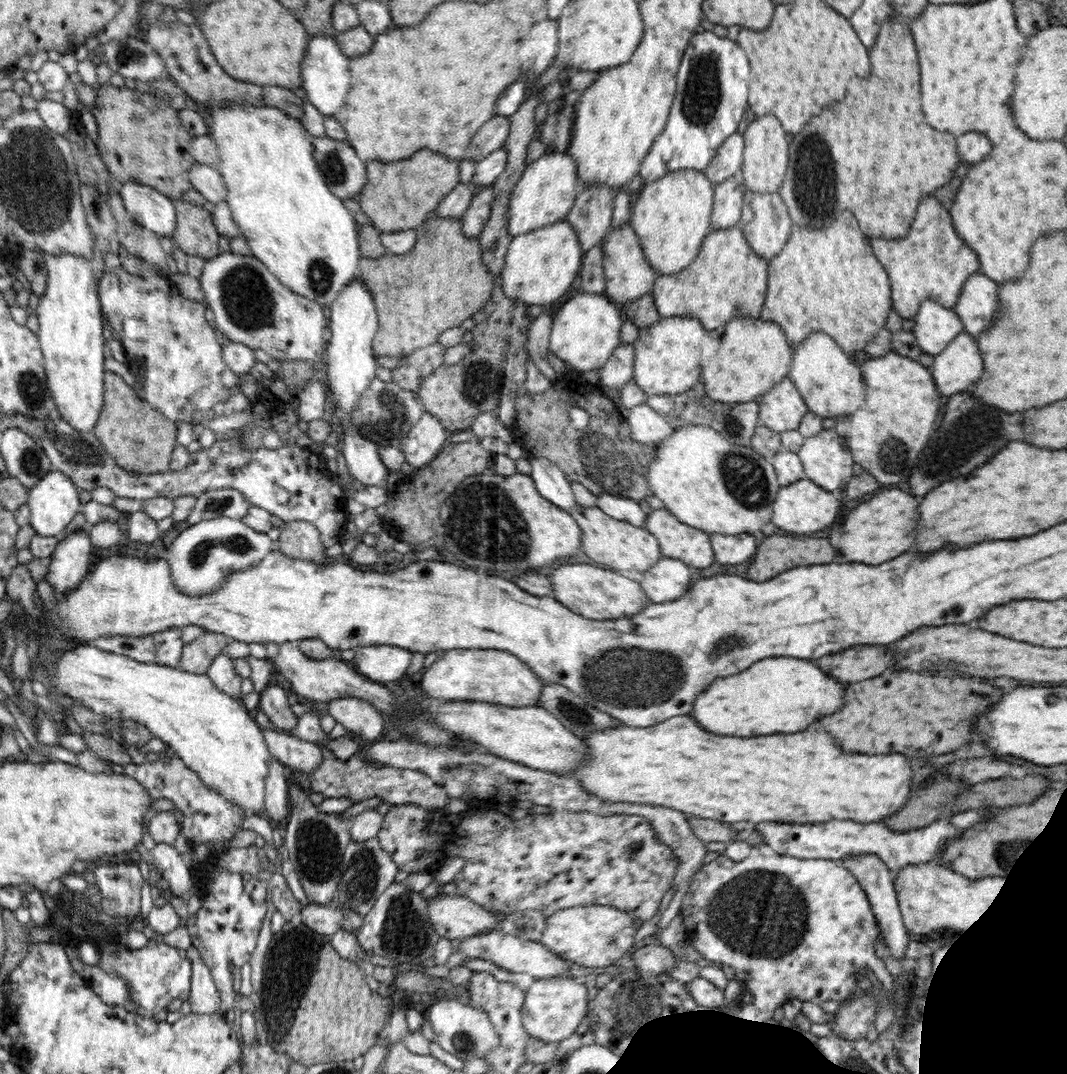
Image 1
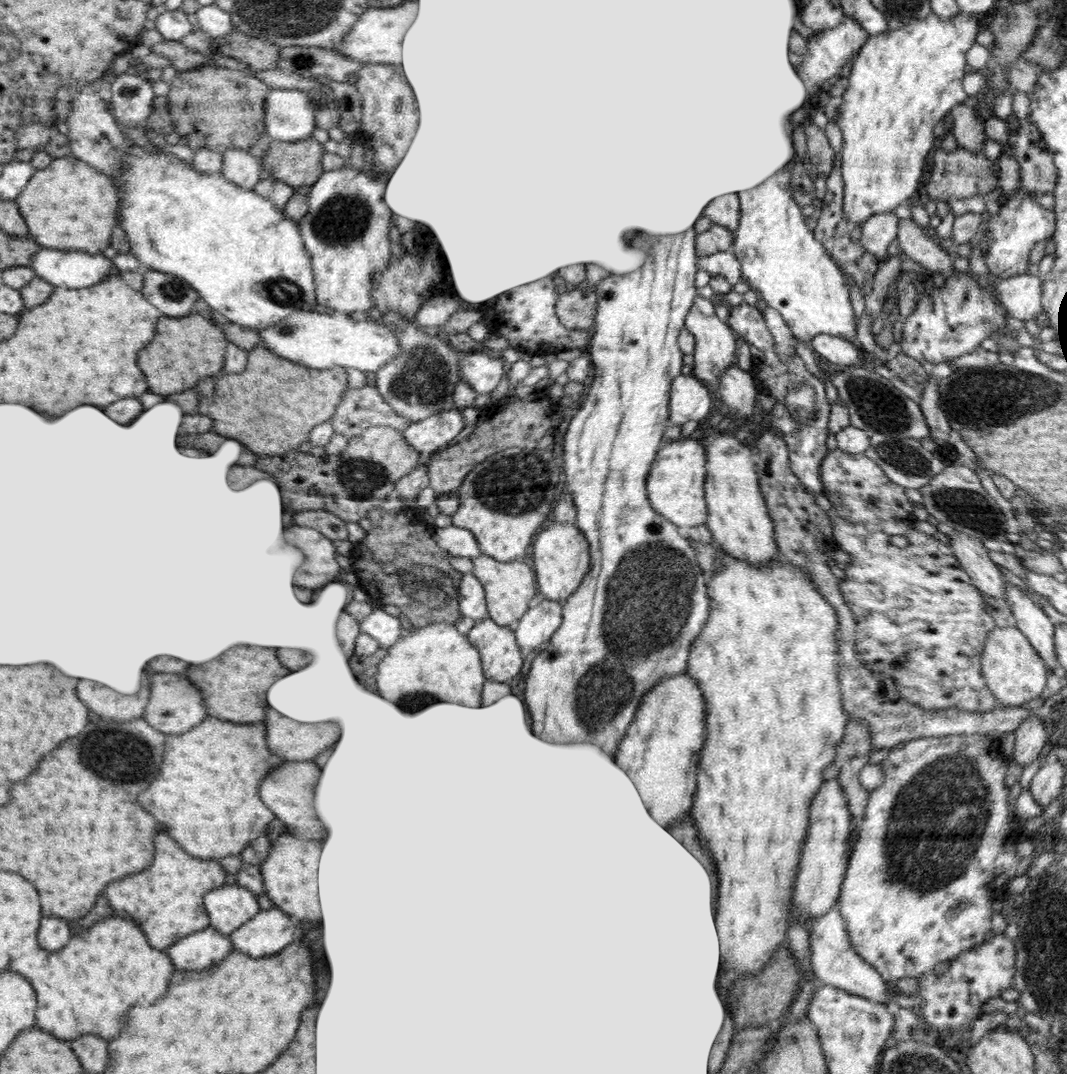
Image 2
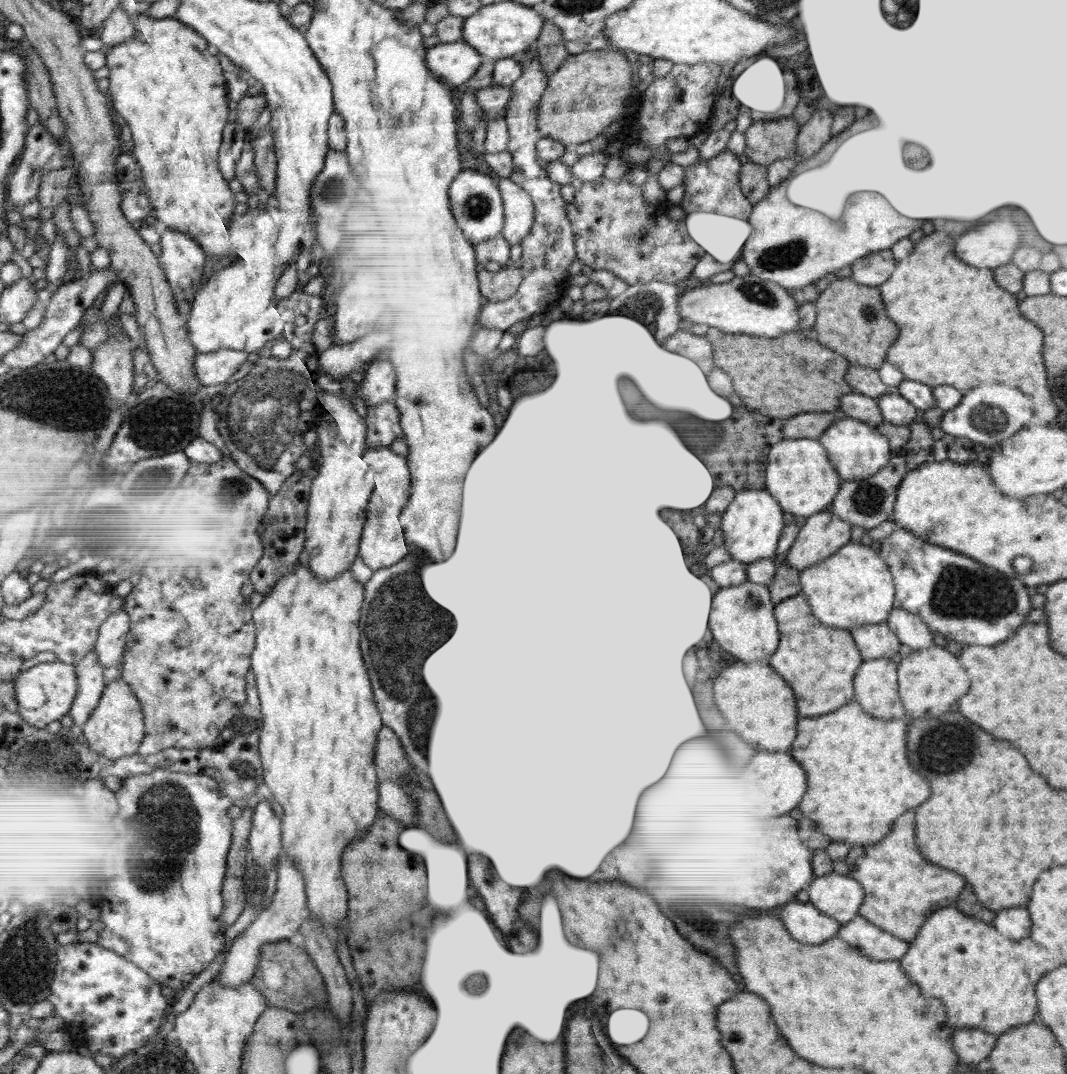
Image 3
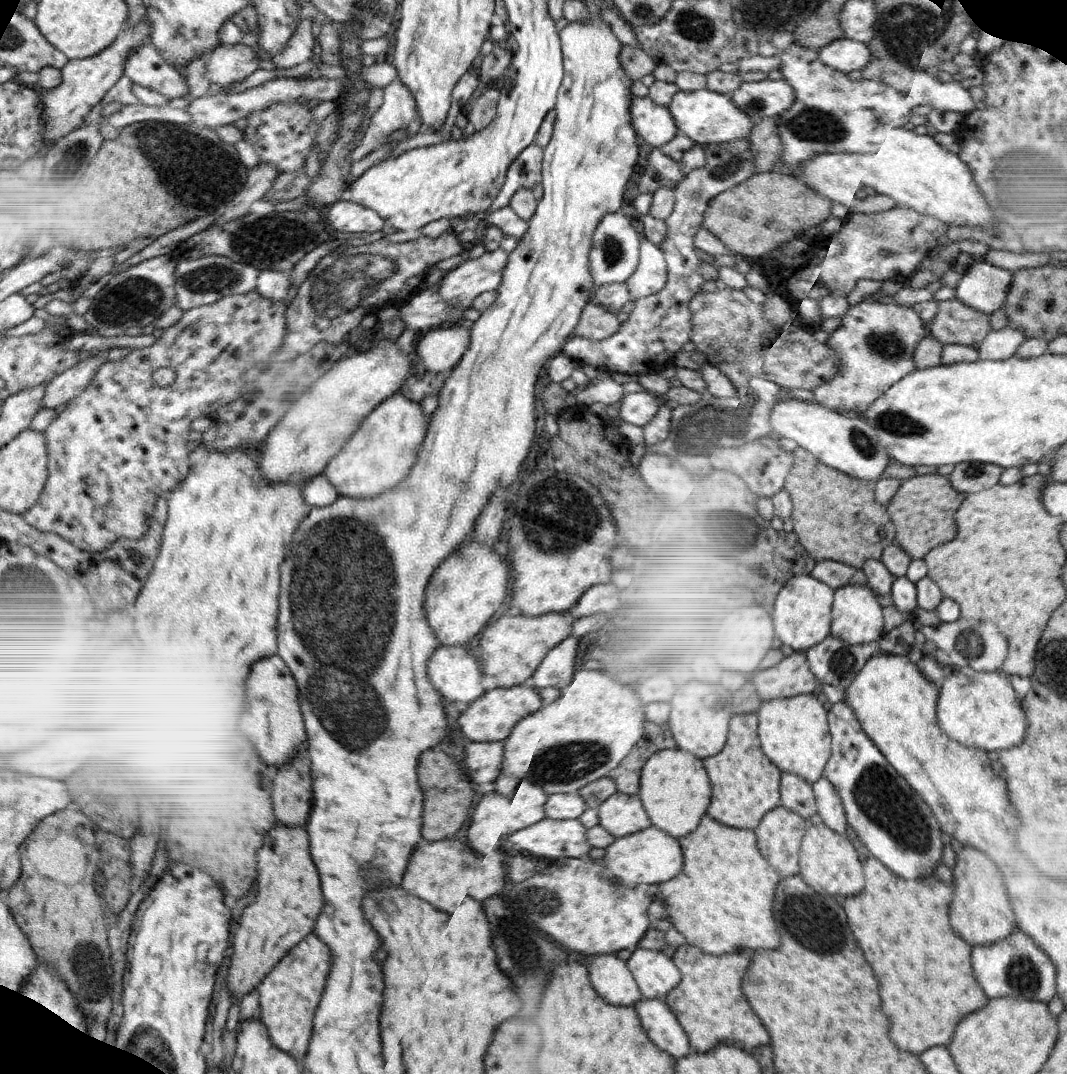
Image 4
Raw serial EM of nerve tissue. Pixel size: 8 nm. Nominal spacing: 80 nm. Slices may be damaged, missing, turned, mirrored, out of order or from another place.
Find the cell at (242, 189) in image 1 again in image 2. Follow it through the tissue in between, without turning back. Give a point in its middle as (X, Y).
(189, 225)

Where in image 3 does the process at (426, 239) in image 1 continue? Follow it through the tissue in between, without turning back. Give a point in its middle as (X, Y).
(783, 376)

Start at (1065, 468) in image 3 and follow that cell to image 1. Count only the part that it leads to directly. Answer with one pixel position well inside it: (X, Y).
(602, 29)

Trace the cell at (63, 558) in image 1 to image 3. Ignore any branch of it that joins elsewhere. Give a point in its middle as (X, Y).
(457, 62)

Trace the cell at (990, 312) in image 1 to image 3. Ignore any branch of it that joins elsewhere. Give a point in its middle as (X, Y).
(878, 945)

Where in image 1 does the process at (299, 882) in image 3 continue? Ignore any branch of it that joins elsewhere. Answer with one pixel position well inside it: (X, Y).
(874, 877)

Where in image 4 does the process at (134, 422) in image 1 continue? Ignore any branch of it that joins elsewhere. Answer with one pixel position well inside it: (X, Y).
(759, 214)

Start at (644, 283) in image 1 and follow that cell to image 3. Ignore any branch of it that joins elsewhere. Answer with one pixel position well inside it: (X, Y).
(824, 533)

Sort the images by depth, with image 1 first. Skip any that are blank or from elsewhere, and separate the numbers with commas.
1, 2, 4, 3

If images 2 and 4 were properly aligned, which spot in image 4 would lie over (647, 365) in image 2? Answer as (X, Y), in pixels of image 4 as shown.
(496, 340)

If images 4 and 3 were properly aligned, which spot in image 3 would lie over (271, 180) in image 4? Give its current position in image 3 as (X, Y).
(125, 373)

